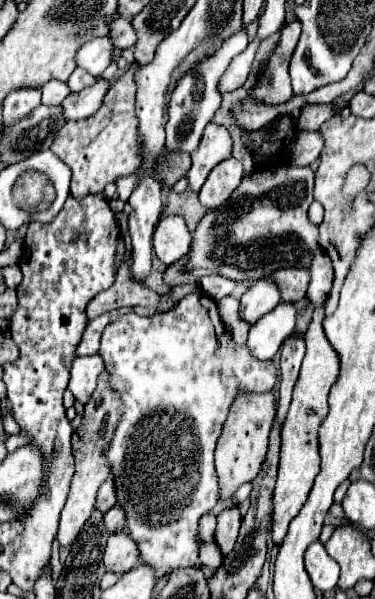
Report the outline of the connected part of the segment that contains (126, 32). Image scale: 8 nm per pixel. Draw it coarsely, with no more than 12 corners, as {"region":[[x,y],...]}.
{"region":[[131,20],[109,26],[113,48],[131,48],[137,40]]}

